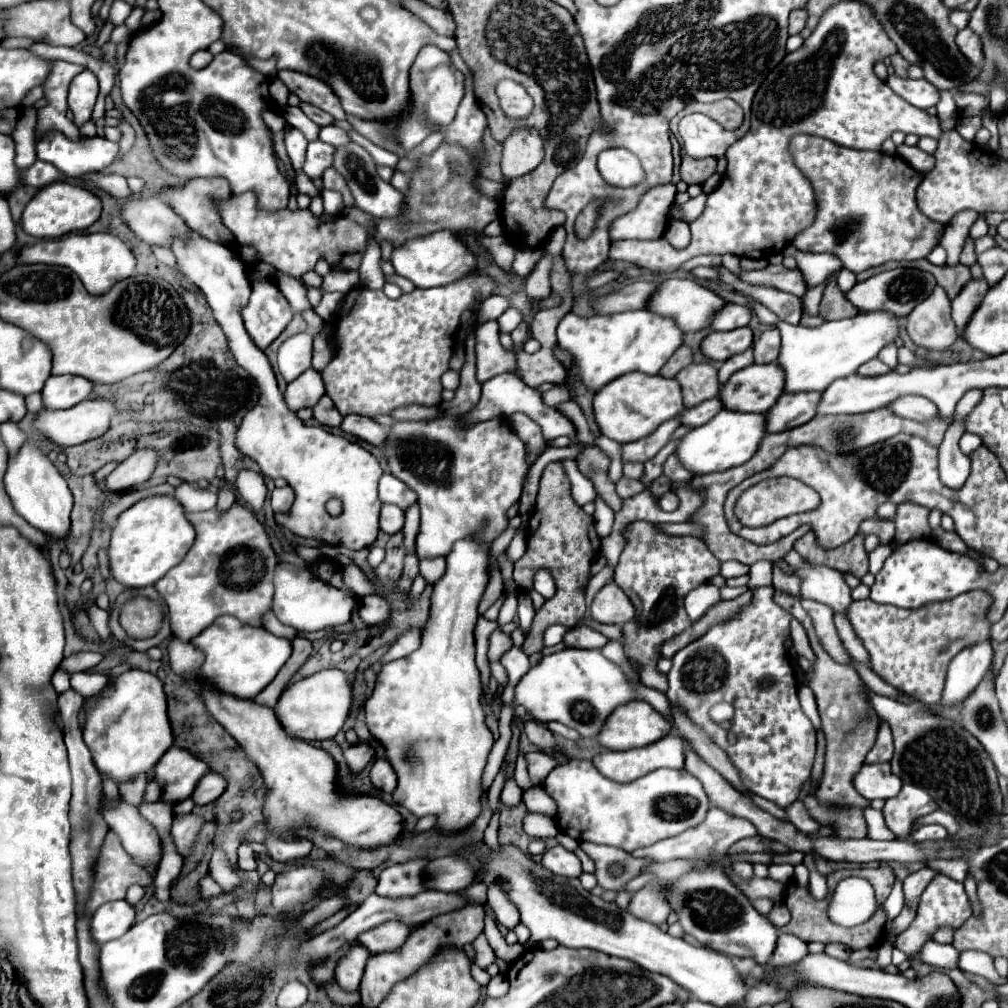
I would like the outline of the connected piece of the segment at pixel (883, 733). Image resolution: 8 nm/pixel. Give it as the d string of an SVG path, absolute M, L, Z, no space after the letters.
M885 720L879 722L879 734L877 734L874 746L869 750L865 762L889 762L894 754L894 744L892 731L889 730L889 724Z

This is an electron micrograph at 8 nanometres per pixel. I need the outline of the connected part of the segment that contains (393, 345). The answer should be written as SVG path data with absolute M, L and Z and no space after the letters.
M475 270L453 284L441 288L429 288L429 290L413 290L409 294L403 294L397 300L387 298L383 290L353 288L345 296L337 320L337 336L339 336L337 354L321 374L325 382L325 394L335 402L337 410L343 416L389 414L393 408L407 406L407 404L439 406L441 390L443 390L441 374L449 370L449 358L455 350L461 314L473 308L479 300L493 296L497 286L499 282L495 278L487 276L481 270Z

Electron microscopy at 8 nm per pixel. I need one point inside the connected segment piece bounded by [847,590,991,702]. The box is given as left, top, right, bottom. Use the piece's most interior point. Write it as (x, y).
(910, 649)

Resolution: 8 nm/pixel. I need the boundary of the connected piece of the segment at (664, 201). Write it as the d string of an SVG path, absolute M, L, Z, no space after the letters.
M675 184L649 188L641 196L639 206L615 218L615 222L609 224L611 242L625 238L635 238L635 240L661 238L669 224L669 210L675 204L675 194L677 194Z

